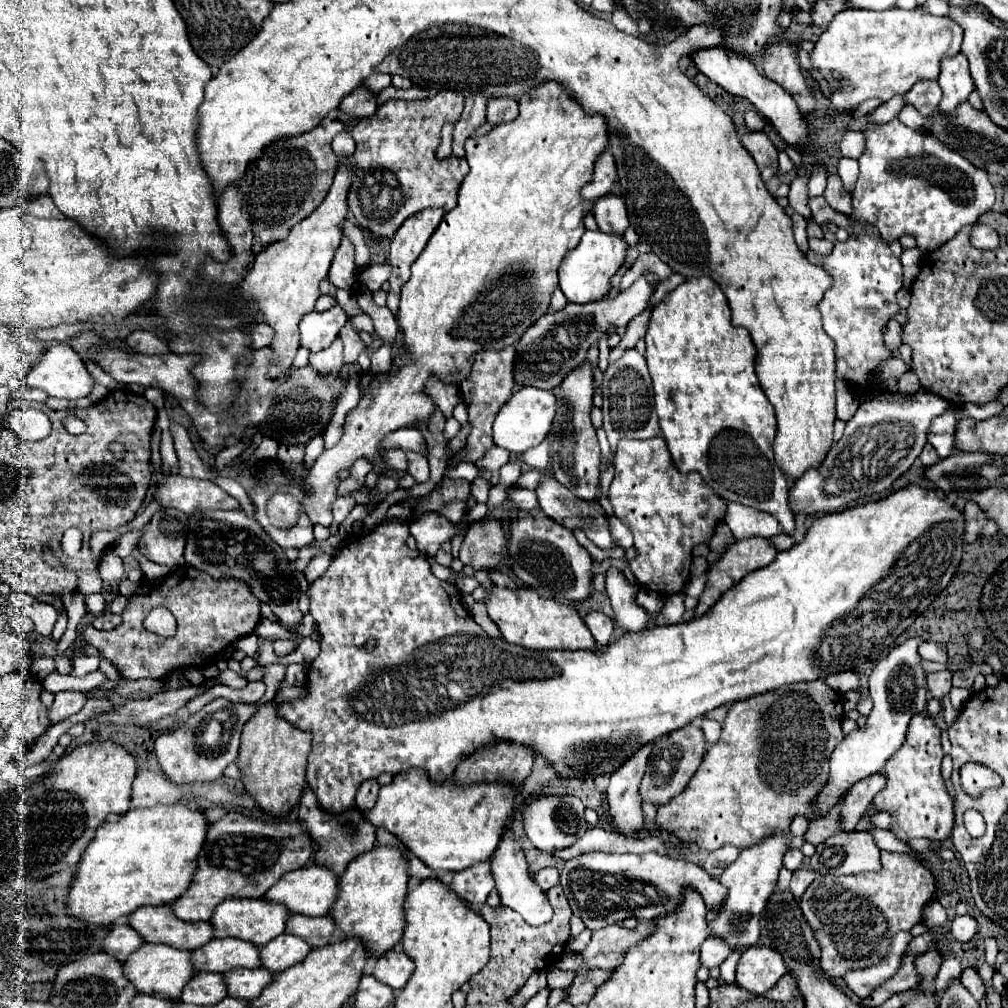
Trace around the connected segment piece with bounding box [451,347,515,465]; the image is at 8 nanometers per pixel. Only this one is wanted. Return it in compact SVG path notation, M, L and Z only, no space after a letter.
M505 347L501 351L479 351L475 355L471 373L461 383L461 397L467 405L467 411L469 411L469 423L473 425L473 435L469 435L463 453L457 455L455 459L451 459L451 465L457 461L477 463L483 457L483 453L493 447L493 437L491 437L493 419L513 393L513 361L515 361L515 349L513 347Z

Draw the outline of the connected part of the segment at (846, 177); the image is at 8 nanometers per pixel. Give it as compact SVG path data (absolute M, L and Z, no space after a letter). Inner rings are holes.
M839 159L839 165L837 165L837 173L845 185L845 189L849 191L849 195L853 195L853 187L857 183L857 175L859 175L859 165L855 159Z

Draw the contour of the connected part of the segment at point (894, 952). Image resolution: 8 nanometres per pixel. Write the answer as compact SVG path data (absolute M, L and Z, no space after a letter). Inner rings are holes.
M901 931L893 937L893 943L889 945L889 955L885 955L885 959L881 959L881 963L875 963L873 967L865 967L861 971L849 971L849 975L845 975L845 985L857 995L857 997L867 997L875 987L879 987L883 981L887 981L891 975L895 975L895 971L901 965L901 957L905 953L905 947L911 941L911 933Z

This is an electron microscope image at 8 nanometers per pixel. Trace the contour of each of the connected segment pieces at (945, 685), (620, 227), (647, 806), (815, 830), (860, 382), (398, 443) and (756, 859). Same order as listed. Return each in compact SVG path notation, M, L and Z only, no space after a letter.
M939 671L927 675L927 689L933 693L935 699L941 699L951 689L951 671Z
M607 195L595 201L593 205L593 215L597 219L599 231L605 231L609 235L623 235L629 227L629 217L627 217L627 209L625 203L621 201L621 197L615 195Z
M643 803L643 813L645 813L647 829L651 831L651 835L659 835L659 831L655 829L655 813L657 813L657 807L653 803Z
M841 803L835 809L831 809L831 813L827 817L813 817L813 821L811 821L811 843L813 845L819 845L825 839L829 839L831 835L835 835L837 831L841 831L841 827L837 823L839 809L841 809Z
M851 221L857 237L849 237L845 243L835 243L831 255L815 255L813 251L807 253L807 259L819 267L823 267L833 283L825 291L819 311L823 315L823 327L827 335L835 341L837 351L837 377L853 383L853 387L865 389L871 385L881 385L889 393L897 393L899 377L889 377L885 383L881 381L879 369L891 357L893 351L885 347L883 333L887 323L893 315L901 311L895 301L897 291L903 287L903 269L901 261L891 253L889 245L881 243L877 235L865 233L861 225Z
M399 429L395 432L388 434L380 444L381 451L387 449L403 449L407 451L415 451L415 453L425 453L427 443L421 435L419 429Z
M797 815L789 825L789 833L773 831L773 835L767 835L761 843L743 849L739 853L739 857L735 859L735 863L725 869L725 873L719 877L719 881L729 889L729 893L727 893L727 899L725 899L721 911L707 915L707 921L711 927L711 937L721 937L735 947L757 945L759 917L761 917L761 911L765 909L771 893L775 891L779 869L781 869L781 859L783 859L785 851L803 845L803 837L809 827L809 819L811 819L811 815Z

